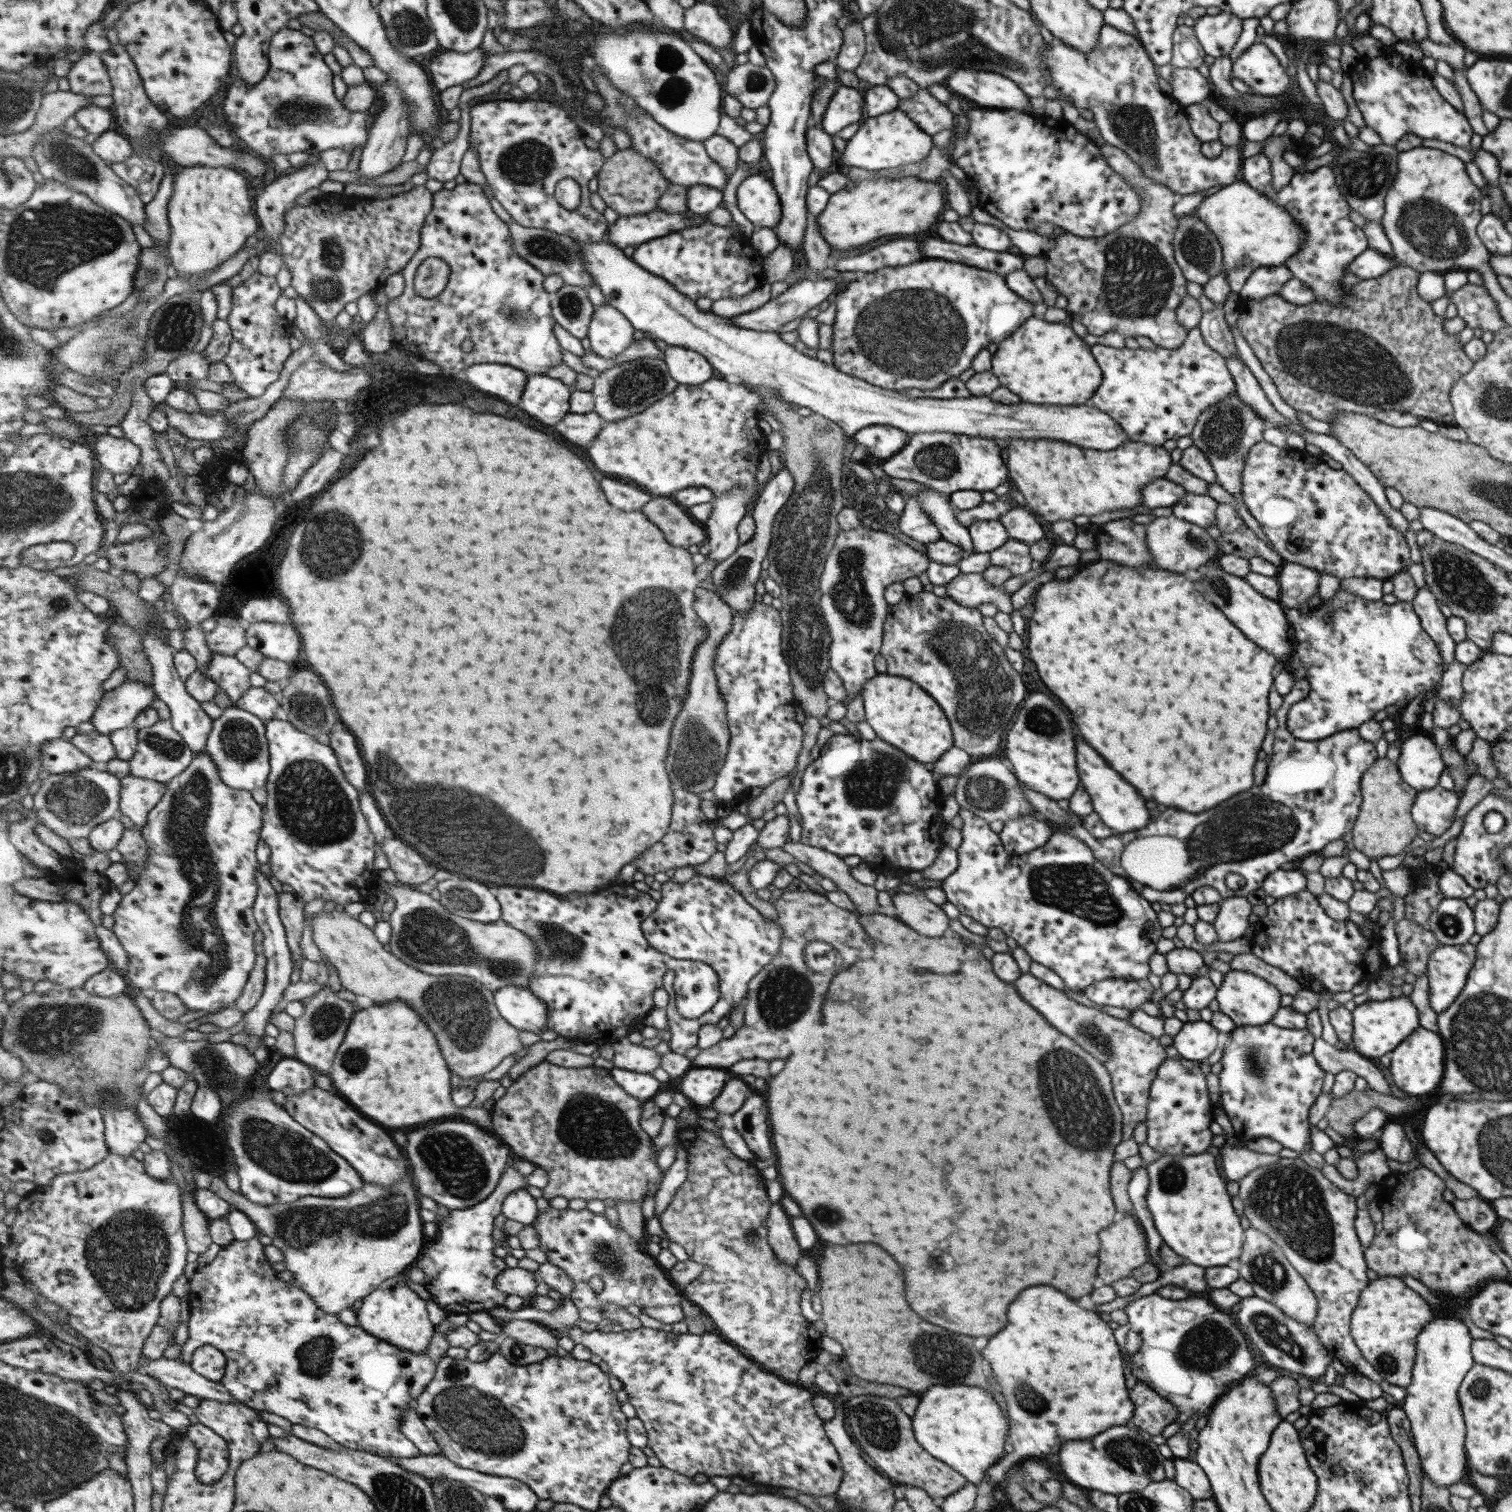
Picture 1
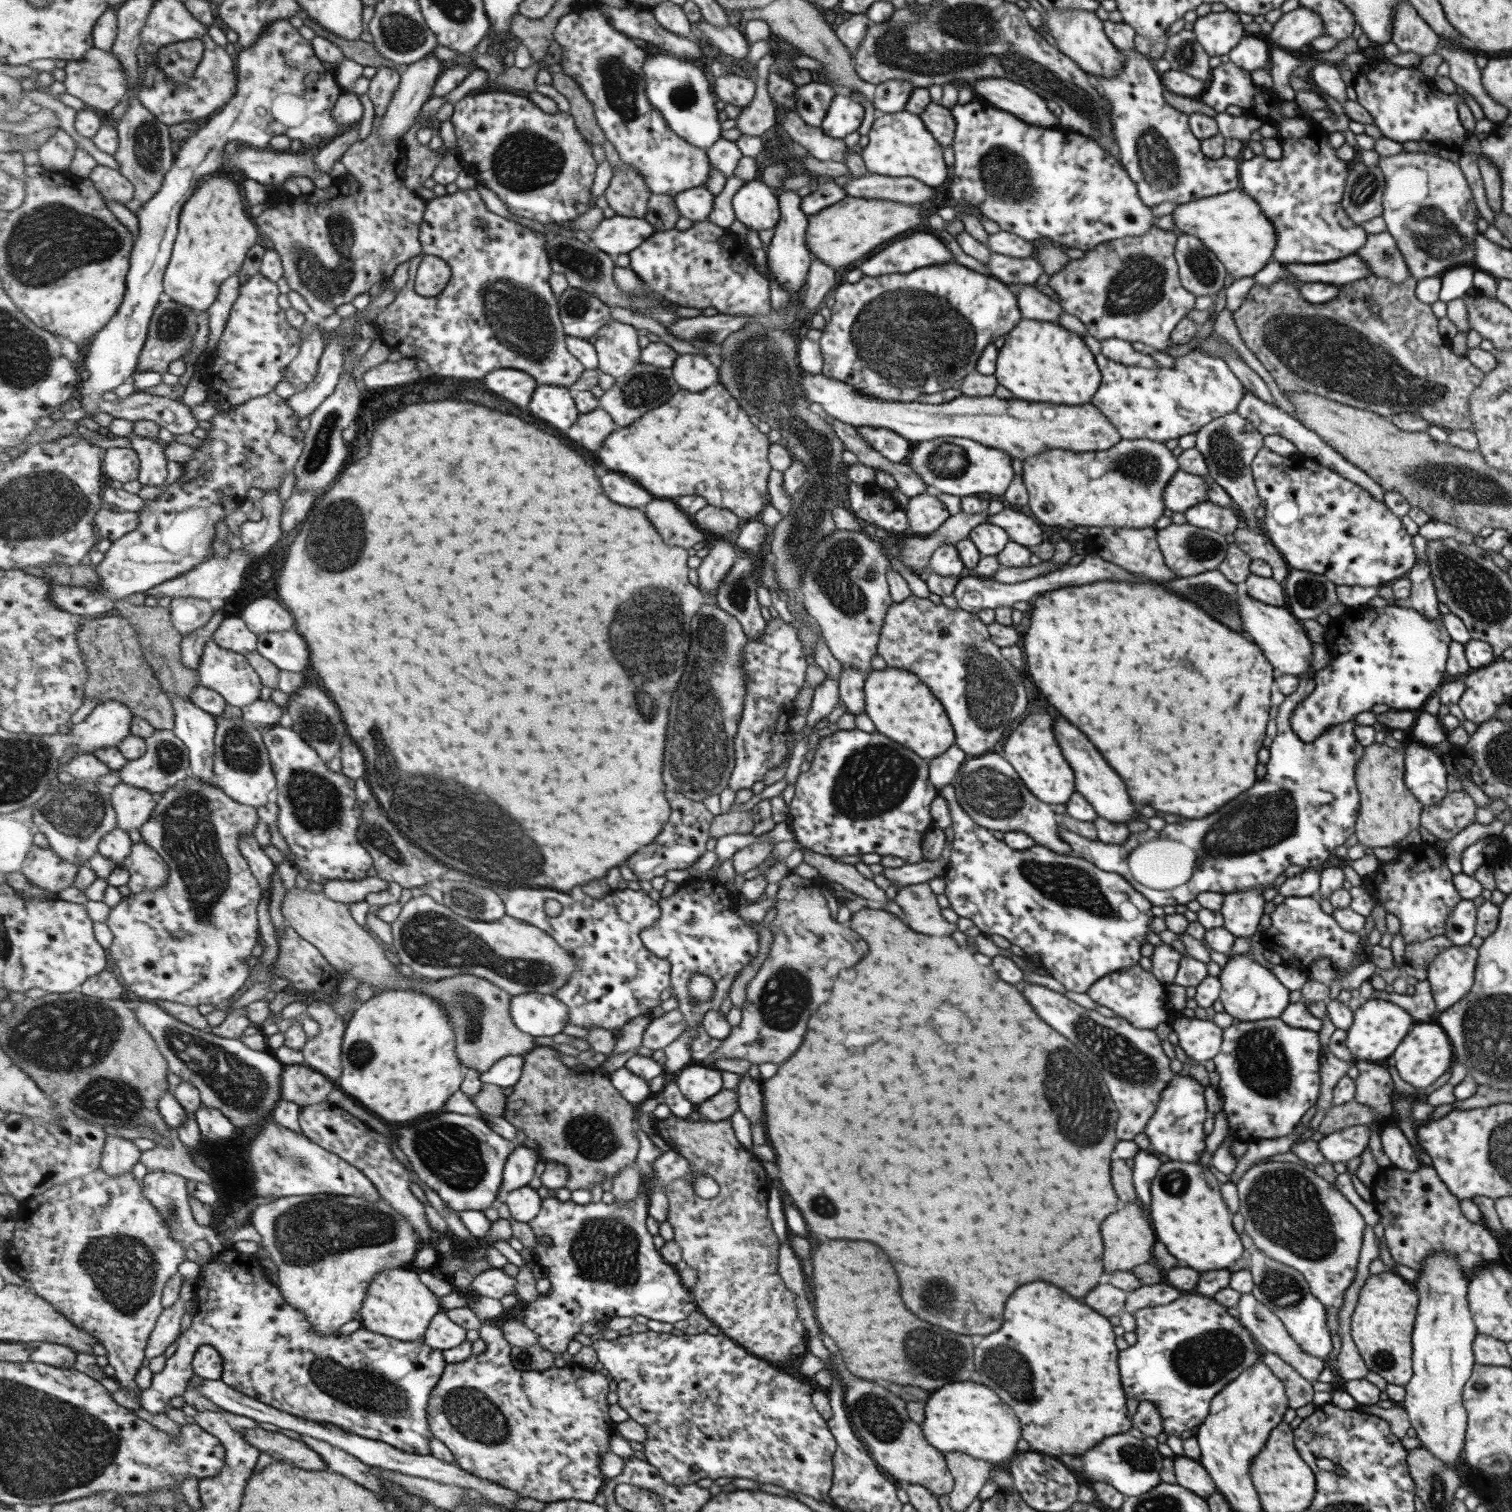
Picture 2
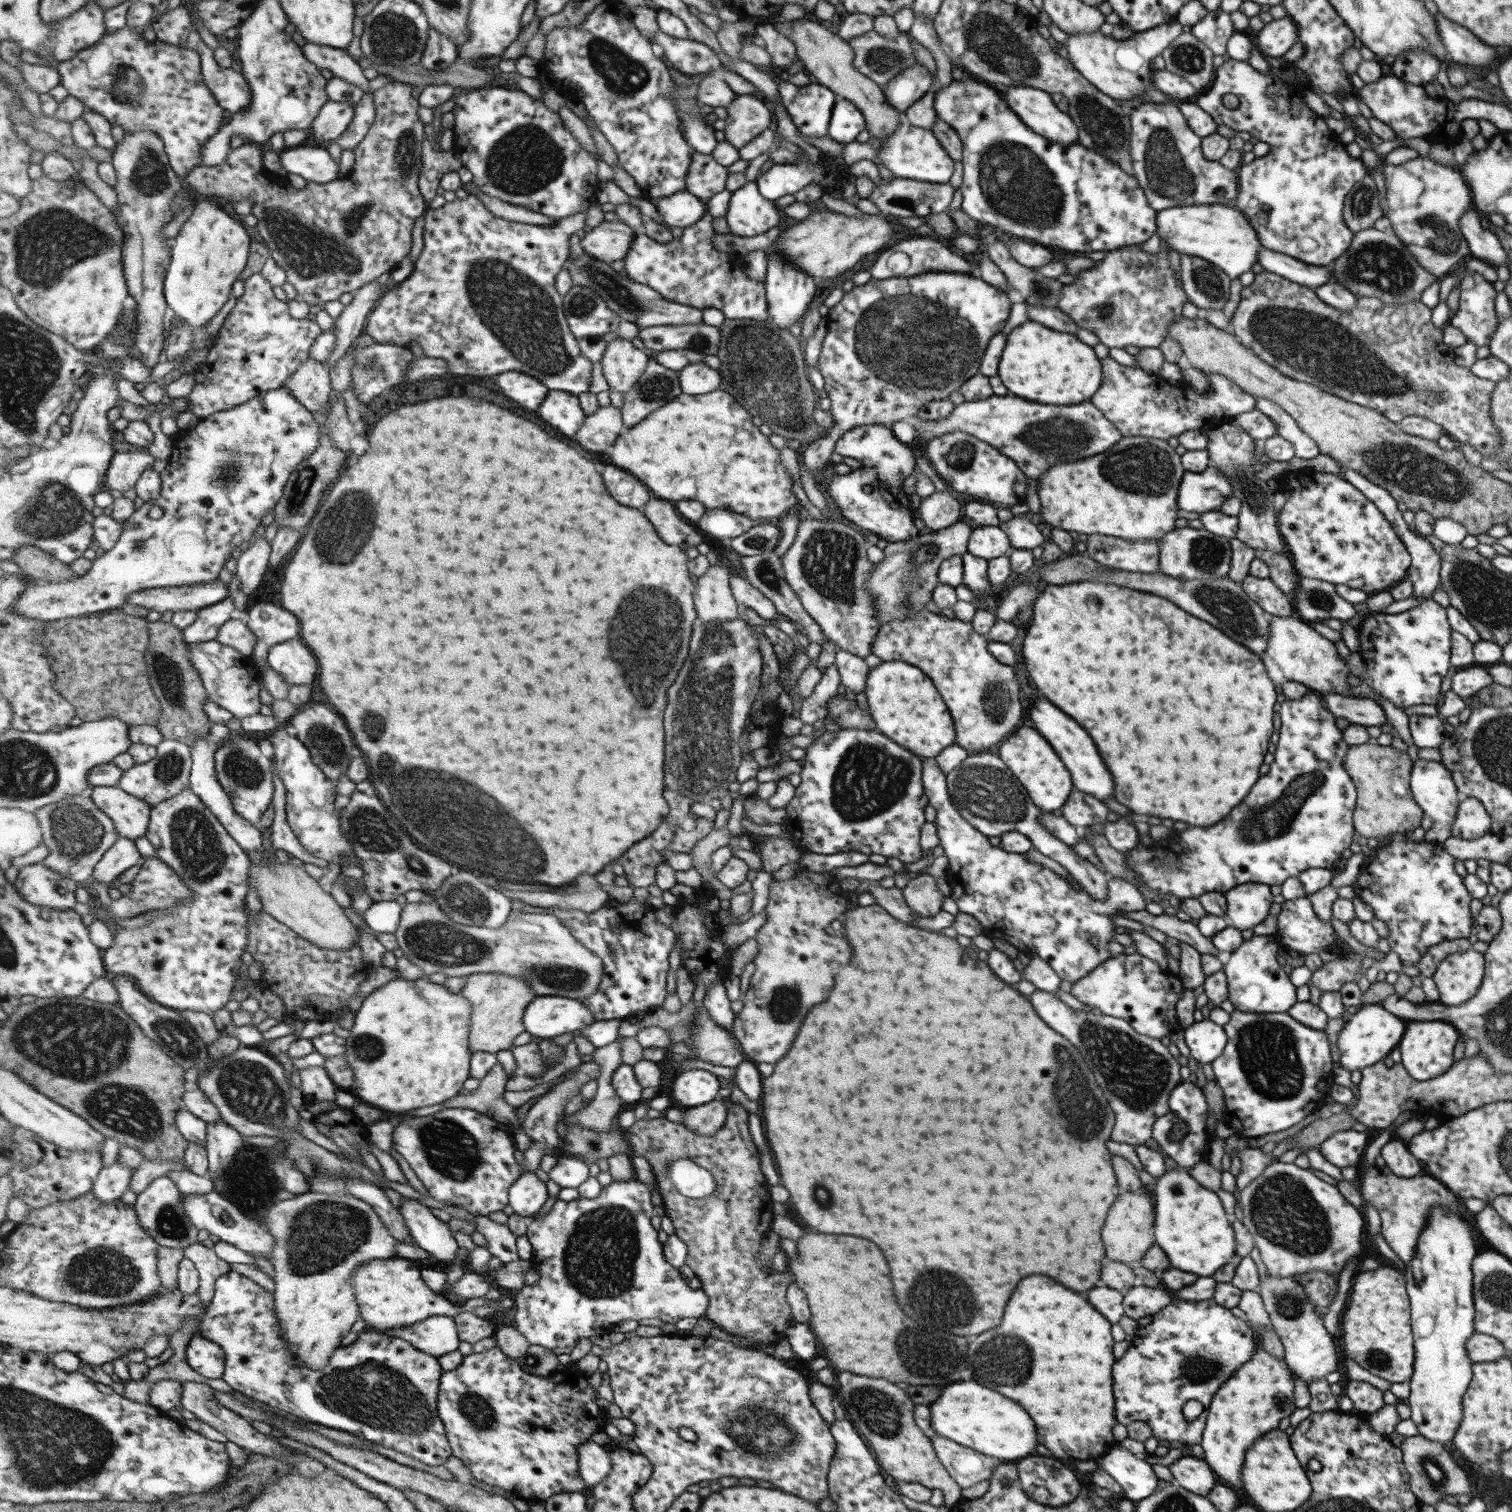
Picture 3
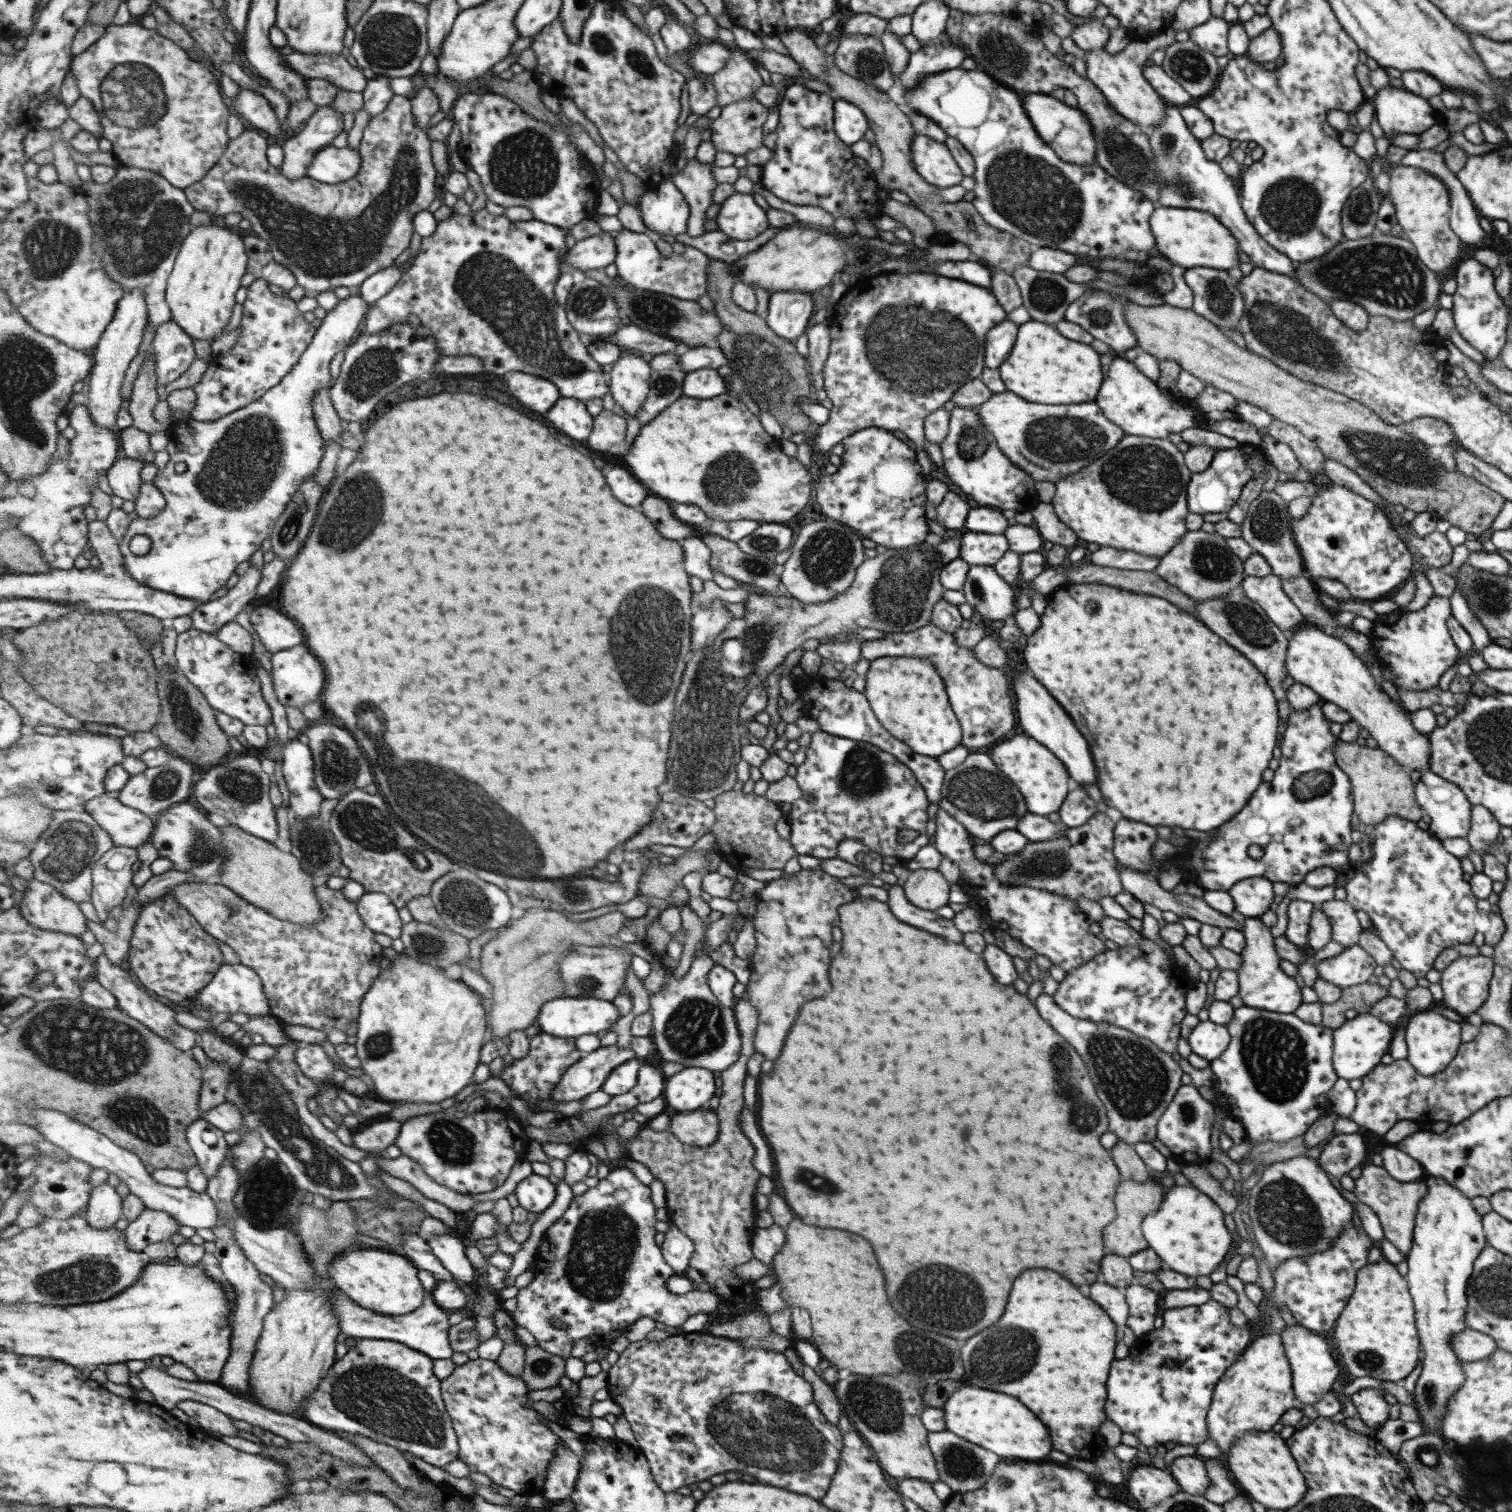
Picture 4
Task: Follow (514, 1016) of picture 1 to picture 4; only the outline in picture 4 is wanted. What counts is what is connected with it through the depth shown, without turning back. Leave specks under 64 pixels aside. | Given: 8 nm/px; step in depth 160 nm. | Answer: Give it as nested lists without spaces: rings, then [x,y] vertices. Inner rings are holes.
[[[559,997],[550,1000],[544,1004],[542,1014],[537,1020],[540,1032],[547,1031],[553,1036],[563,1038],[579,1038],[583,1034],[599,1034],[603,1030],[609,1030],[615,1026],[615,1022],[619,1022],[622,1014],[619,1012],[614,1001],[601,1000],[600,998],[589,997]]]

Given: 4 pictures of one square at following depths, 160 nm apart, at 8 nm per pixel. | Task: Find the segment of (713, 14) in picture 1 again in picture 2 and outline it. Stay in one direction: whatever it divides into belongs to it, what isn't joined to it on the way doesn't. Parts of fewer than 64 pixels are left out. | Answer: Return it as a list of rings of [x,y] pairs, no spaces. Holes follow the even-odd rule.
[[[702,17],[693,25],[697,25],[706,34],[708,41],[713,46],[719,47],[729,59],[747,58],[749,44],[745,32],[743,34],[743,30],[729,24],[723,28],[718,28],[718,26],[713,26]]]

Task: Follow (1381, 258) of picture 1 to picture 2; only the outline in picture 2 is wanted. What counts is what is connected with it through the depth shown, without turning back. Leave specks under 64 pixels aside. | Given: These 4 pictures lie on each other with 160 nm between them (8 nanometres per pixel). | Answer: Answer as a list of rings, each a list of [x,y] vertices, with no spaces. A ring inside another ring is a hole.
[[[1354,254],[1325,264],[1285,263],[1282,267],[1290,272],[1297,281],[1303,283],[1326,283],[1327,285],[1345,285],[1355,280],[1367,278],[1370,272],[1366,264]]]

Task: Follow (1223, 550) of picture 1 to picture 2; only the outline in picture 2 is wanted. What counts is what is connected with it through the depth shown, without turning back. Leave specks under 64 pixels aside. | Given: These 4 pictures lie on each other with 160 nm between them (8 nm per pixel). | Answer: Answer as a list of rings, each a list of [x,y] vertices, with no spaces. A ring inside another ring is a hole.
[[[1239,524],[1232,535],[1235,538],[1232,543],[1239,550],[1242,550],[1249,558],[1266,562],[1272,570],[1271,578],[1280,584],[1284,582],[1289,566],[1282,560],[1281,554],[1273,546],[1273,543],[1262,532],[1253,532]]]

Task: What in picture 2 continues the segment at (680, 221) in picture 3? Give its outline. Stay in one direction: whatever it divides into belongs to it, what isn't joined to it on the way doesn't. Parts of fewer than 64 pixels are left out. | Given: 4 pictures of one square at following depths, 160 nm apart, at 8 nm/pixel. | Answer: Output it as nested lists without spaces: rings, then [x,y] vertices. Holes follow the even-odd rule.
[[[703,185],[680,192],[674,197],[681,217],[696,222],[709,219],[715,208],[717,194],[711,193],[706,185]]]

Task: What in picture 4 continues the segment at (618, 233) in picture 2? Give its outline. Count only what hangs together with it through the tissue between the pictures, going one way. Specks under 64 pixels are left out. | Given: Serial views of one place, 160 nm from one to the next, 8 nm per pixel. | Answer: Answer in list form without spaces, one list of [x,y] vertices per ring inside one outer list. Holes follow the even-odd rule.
[[[602,231],[599,235],[593,235],[576,241],[576,245],[571,247],[563,257],[562,264],[569,264],[582,272],[587,272],[587,270],[602,270],[605,266],[615,264],[618,255],[618,245],[615,242],[614,236],[614,232]]]

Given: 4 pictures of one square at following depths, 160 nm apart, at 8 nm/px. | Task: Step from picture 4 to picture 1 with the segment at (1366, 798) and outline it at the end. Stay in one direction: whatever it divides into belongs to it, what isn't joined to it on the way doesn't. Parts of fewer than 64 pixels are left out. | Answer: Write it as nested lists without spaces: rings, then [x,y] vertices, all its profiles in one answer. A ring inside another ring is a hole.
[[[1386,757],[1377,758],[1361,775],[1360,793],[1361,804],[1350,830],[1353,848],[1375,860],[1381,856],[1395,856],[1401,851],[1409,850],[1407,845],[1416,835],[1410,810],[1417,791],[1401,780],[1393,762]]]

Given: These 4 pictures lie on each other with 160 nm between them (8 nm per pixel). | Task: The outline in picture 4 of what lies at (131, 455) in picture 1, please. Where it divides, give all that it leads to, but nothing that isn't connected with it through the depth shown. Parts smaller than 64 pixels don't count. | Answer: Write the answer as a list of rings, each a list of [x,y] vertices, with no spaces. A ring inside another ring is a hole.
[[[127,457],[116,461],[107,473],[109,484],[115,495],[123,500],[138,499],[142,491],[142,470],[145,463],[143,460]]]

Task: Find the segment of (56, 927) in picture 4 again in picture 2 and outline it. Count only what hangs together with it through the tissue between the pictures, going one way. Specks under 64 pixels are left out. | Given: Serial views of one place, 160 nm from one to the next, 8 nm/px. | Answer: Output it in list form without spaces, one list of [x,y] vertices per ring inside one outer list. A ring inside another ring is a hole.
[[[32,844],[21,871],[31,884],[58,896],[74,886],[80,866],[61,858],[50,846],[45,849]]]

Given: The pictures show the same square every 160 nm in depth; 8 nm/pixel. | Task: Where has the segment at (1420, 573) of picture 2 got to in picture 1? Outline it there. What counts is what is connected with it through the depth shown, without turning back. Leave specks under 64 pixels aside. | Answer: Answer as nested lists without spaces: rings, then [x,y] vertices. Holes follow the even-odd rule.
[[[1419,587],[1410,603],[1413,612],[1420,620],[1421,628],[1437,646],[1439,656],[1441,656],[1441,664],[1446,669],[1454,661],[1454,643],[1445,628],[1446,618],[1441,615],[1435,601],[1436,598],[1429,592],[1429,589]]]

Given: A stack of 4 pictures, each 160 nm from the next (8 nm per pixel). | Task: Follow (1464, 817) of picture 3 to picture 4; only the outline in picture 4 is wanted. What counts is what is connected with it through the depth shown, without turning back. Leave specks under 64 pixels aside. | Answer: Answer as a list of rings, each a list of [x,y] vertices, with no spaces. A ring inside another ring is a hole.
[[[1471,805],[1470,827],[1465,838],[1472,850],[1486,850],[1490,844],[1500,840],[1499,829],[1500,824],[1484,806]]]

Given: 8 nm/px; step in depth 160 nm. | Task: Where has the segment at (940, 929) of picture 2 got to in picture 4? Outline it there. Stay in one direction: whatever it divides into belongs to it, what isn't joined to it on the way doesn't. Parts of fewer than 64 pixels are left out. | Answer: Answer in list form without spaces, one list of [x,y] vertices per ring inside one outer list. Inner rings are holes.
[[[918,868],[901,879],[905,899],[923,910],[935,911],[948,903],[949,883],[937,869]]]

